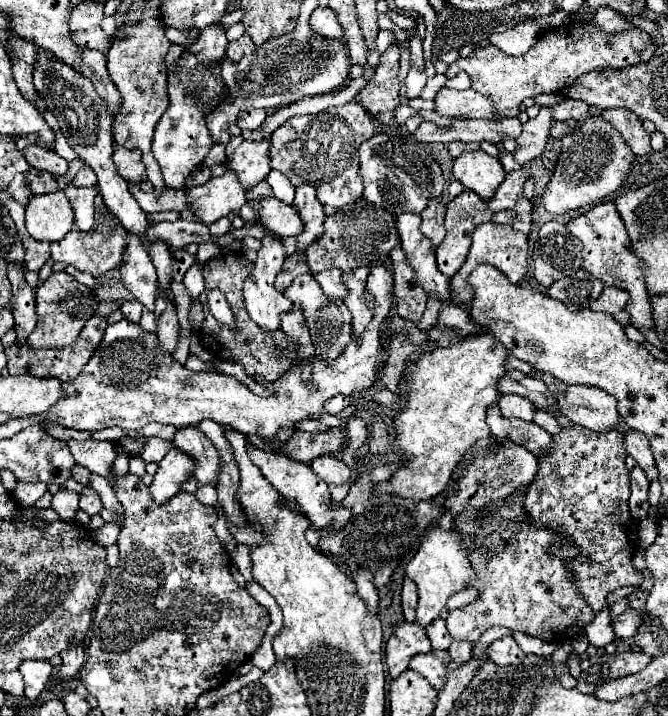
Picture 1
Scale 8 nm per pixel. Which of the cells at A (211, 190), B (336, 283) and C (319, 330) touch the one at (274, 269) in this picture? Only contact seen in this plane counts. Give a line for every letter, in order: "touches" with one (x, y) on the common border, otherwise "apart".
A: apart
B: apart
C: touches (288, 298)

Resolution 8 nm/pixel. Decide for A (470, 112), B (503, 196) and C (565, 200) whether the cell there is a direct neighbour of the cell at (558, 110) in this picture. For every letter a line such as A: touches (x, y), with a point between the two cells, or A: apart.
A: apart
B: apart
C: touches (586, 115)

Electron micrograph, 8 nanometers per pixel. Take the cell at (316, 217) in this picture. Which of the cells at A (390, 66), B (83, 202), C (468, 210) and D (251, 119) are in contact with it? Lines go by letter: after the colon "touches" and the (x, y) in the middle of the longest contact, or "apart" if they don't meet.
A: apart
B: apart
C: apart
D: apart

